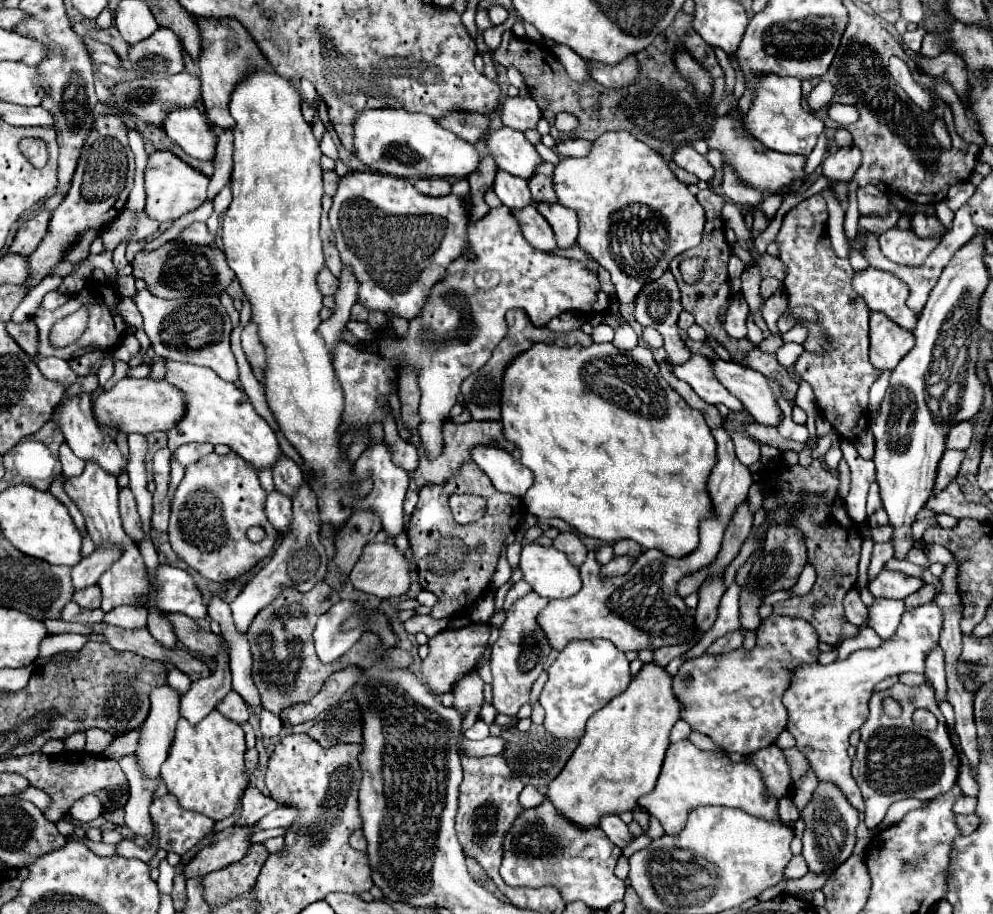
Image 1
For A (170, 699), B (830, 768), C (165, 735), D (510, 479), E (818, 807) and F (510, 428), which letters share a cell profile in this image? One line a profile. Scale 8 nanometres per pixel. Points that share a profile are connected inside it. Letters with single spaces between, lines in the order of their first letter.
A C
B
D
E
F

